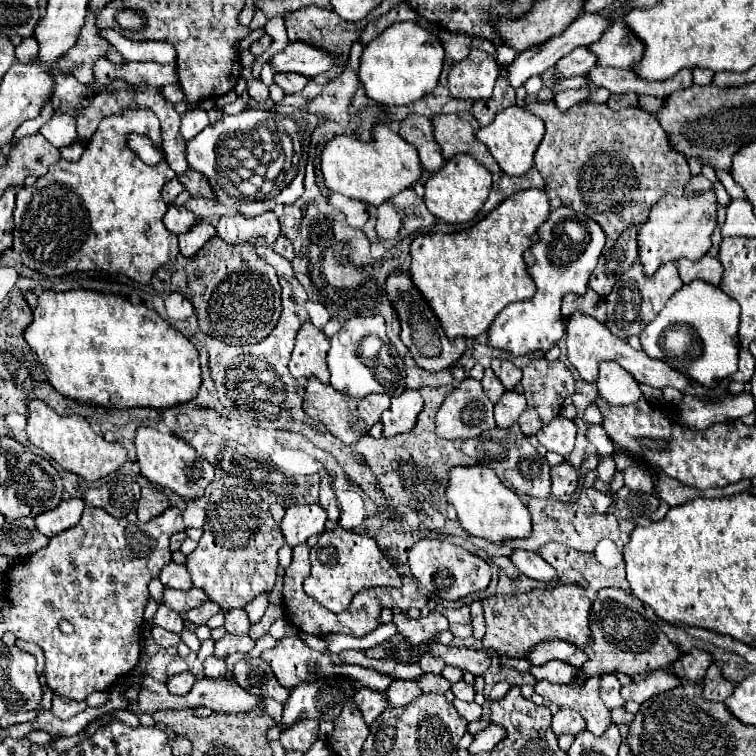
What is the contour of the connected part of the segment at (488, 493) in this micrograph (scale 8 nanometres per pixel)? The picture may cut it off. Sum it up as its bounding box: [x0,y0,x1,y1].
[446,466,532,542]

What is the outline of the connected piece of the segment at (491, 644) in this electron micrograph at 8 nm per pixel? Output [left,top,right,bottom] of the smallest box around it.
[482,584,592,658]

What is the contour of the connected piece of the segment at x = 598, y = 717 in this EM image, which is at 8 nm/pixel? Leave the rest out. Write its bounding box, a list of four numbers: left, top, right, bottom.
[534,680,614,736]

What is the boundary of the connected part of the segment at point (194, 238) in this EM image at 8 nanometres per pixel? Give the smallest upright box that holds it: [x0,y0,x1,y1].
[178,220,216,256]

